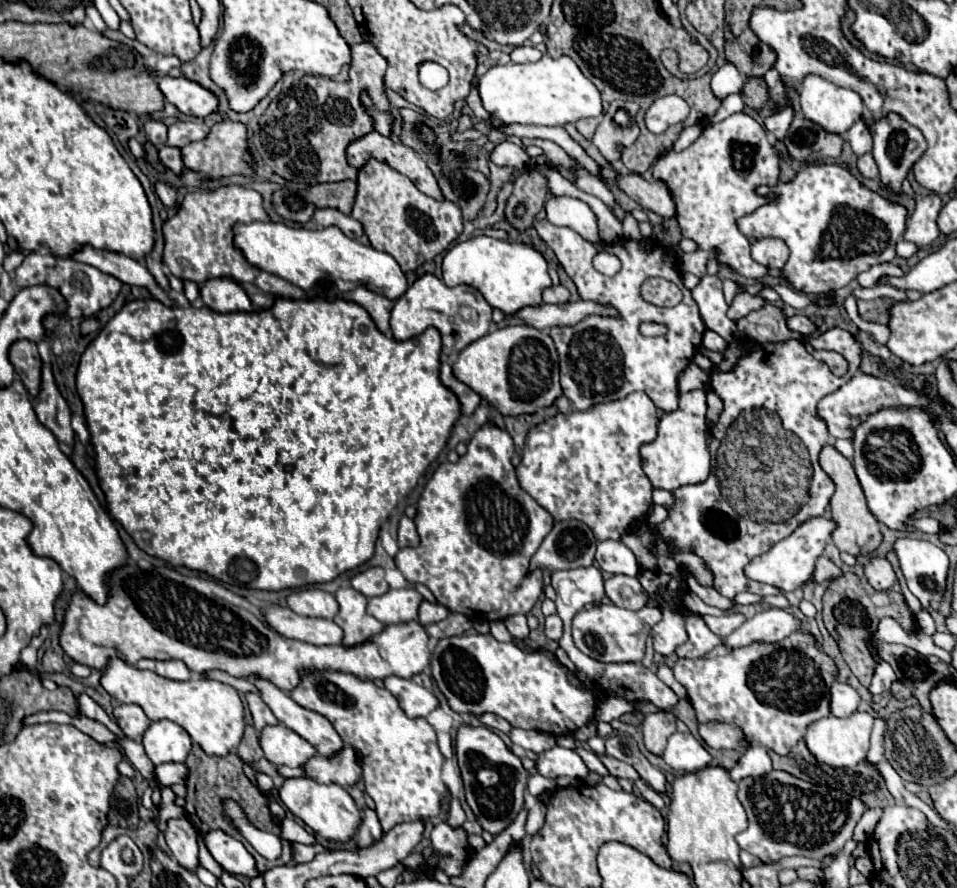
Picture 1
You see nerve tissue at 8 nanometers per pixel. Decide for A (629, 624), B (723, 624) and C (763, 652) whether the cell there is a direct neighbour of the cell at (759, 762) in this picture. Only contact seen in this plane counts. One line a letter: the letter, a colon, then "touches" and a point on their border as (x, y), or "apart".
A: apart
B: apart
C: touches (761, 745)

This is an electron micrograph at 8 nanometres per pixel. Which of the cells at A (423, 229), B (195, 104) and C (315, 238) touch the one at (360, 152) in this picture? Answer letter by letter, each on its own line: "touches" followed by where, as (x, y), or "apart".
A: touches (404, 174)
B: apart
C: apart

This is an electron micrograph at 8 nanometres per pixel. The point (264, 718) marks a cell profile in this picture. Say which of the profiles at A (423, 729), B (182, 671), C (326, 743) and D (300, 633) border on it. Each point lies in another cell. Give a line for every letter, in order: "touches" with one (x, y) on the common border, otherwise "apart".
A: apart
B: apart
C: touches (268, 707)
D: apart

